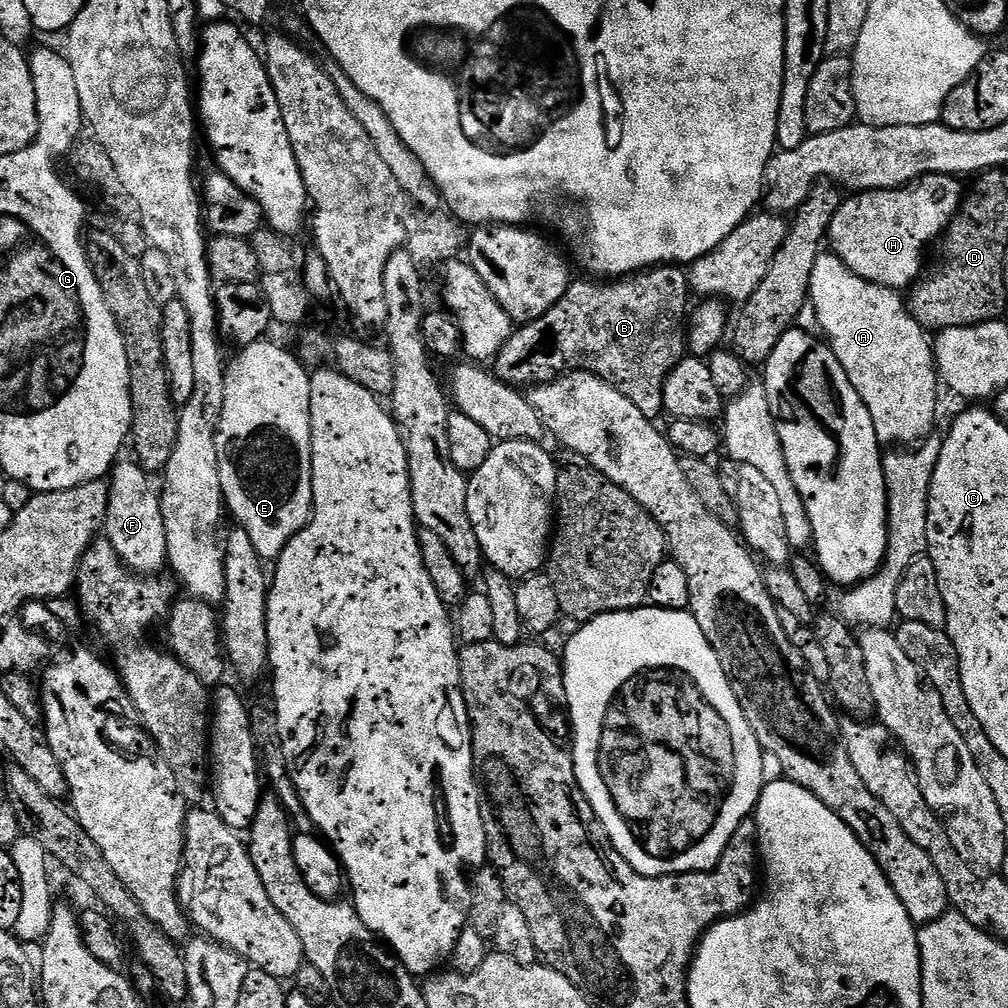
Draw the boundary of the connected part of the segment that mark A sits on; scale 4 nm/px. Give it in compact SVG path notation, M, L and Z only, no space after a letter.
M821 254L814 262L814 274L810 274L808 298L811 308L818 314L820 332L826 337L828 347L838 358L842 370L846 370L850 386L858 390L858 398L862 398L866 410L870 410L874 434L878 434L881 445L916 446L933 435L936 384L938 388L934 344L929 333L908 311L905 297L897 289L884 288L854 274L835 254Z

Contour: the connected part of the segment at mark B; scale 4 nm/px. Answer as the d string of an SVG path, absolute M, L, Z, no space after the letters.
M657 266L611 282L583 279L569 283L566 294L542 318L513 331L494 358L494 375L503 384L524 390L559 380L565 373L589 372L626 394L644 416L656 418L664 412L666 378L686 356L686 313L690 308L687 271L680 266Z

